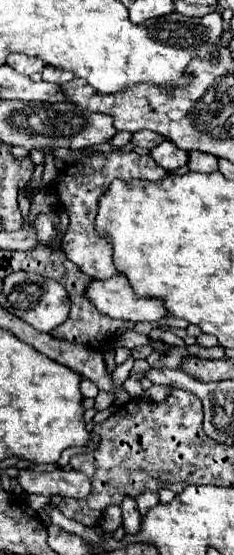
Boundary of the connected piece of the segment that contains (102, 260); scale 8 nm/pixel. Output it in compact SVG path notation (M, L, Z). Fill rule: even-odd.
M118 152L118 156L92 154L84 162L68 164L64 168L64 172L54 182L60 204L64 206L64 210L70 216L68 230L64 234L64 240L62 240L62 250L68 256L68 260L72 260L92 280L106 280L106 278L116 276L118 272L116 272L114 264L112 264L112 246L110 246L108 240L98 238L98 234L94 230L94 216L96 216L96 210L98 210L98 198L100 198L100 194L104 194L104 190L108 188L108 184L114 178L122 178L122 180L146 178L146 180L156 182L156 180L164 178L166 174L168 172L164 168L156 166L152 158L138 156L136 152L128 152L128 154Z

